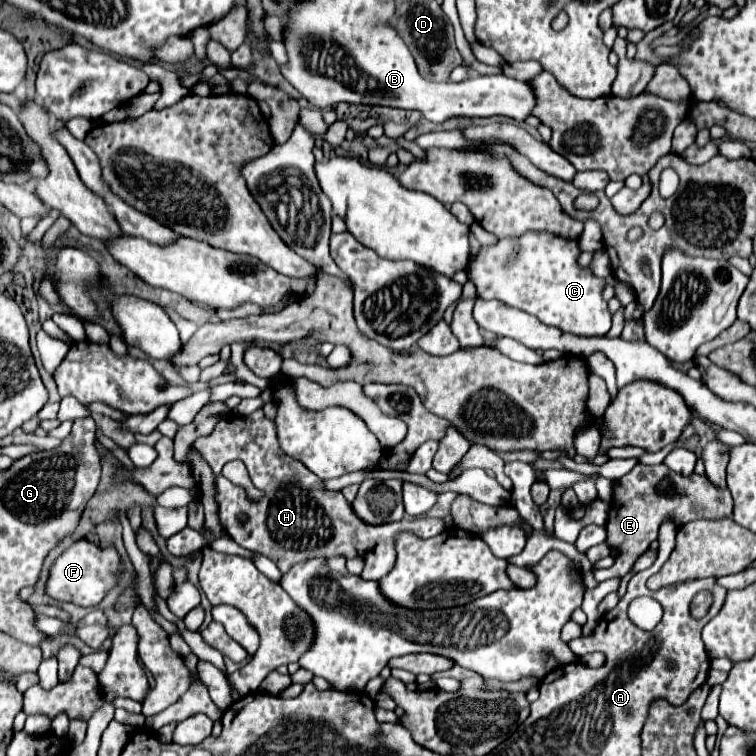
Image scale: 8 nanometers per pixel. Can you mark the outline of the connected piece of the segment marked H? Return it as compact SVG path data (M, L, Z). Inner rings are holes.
M256 410L250 416L224 418L224 422L218 422L210 436L198 438L194 448L202 452L218 476L216 501L220 524L224 530L242 548L256 550L274 560L282 574L286 574L294 564L306 562L310 558L328 560L334 556L344 556L346 560L364 560L364 570L360 574L364 580L380 580L394 568L394 526L390 526L390 522L368 524L360 520L342 492L322 488L322 480L316 474L286 454L280 454L276 442L276 426L272 426L272 420L268 420L262 410ZM230 460L242 460L248 468L252 484L266 492L260 502L248 502L244 488L234 486L220 474L222 466ZM238 514L246 514L248 520L240 522Z

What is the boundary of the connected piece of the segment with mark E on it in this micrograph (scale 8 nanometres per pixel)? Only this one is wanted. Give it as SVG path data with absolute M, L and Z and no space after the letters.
M636 464L626 476L614 482L614 498L610 502L610 514L608 514L608 544L620 546L620 558L616 558L612 568L594 568L596 582L602 582L606 578L614 576L626 576L638 556L642 556L650 542L658 538L658 528L666 520L666 516L672 516L676 526L696 520L696 518L724 518L732 514L730 494L728 490L714 488L712 482L706 476L690 474L680 476L672 470L668 470L664 464L658 466L646 466Z

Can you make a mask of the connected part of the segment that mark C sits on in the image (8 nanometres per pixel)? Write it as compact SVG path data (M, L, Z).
M528 232L518 240L500 240L492 248L482 248L474 262L466 268L470 280L478 288L478 298L502 300L512 308L522 308L528 314L534 314L540 322L552 324L564 332L572 332L576 336L604 336L610 330L612 314L608 312L608 304L602 300L604 284L616 284L614 276L596 278L590 268L580 268L576 264L580 250L572 240L564 240L554 234L536 234Z

